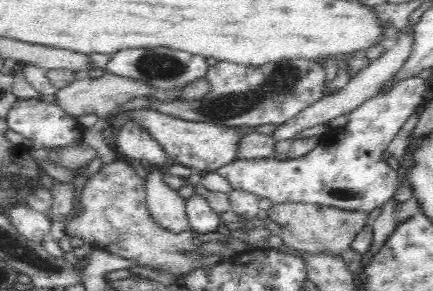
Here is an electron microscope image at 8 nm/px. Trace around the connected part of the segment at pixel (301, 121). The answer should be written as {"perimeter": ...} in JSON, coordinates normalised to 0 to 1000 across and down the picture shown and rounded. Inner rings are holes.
{"perimeter":[[[940,76],[940,82],[949,89],[949,120],[919,110],[919,131],[891,151],[894,175],[878,196],[855,206],[852,223],[824,247],[820,261],[811,265],[792,306],[769,309],[755,299],[748,313],[748,326],[737,347],[716,357],[709,375],[700,375],[700,381],[688,388],[681,402],[642,430],[628,457],[633,485],[642,488],[649,485],[649,478],[677,478],[686,457],[695,457],[702,443],[718,443],[718,436],[727,436],[727,430],[755,430],[767,409],[797,392],[804,395],[804,388],[822,378],[841,347],[875,323],[878,306],[889,289],[905,282],[905,265],[921,244],[921,234],[935,216],[935,206],[949,182],[952,148],[956,144],[956,96],[947,76]]]}

